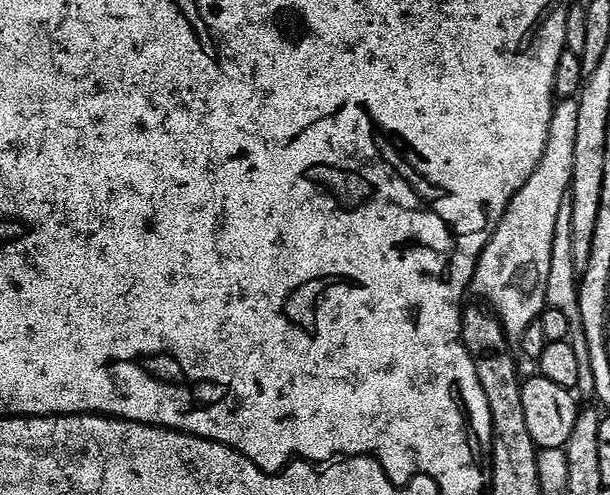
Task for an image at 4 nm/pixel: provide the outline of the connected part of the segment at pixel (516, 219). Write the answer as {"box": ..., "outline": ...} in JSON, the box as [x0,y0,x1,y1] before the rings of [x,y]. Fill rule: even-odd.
{"box":[473,98,580,341],"outline":[[[572,98],[557,105],[554,117],[548,130],[548,142],[544,146],[544,154],[528,182],[512,198],[504,218],[498,223],[498,229],[478,259],[478,268],[474,271],[473,291],[483,296],[483,301],[492,305],[494,312],[502,322],[503,330],[511,341],[522,340],[528,334],[528,327],[522,323],[522,300],[546,300],[549,284],[549,271],[552,270],[554,257],[554,235],[557,219],[560,215],[560,204],[564,194],[571,191],[573,182],[574,155],[576,154],[577,126],[580,121],[579,101]]]}

